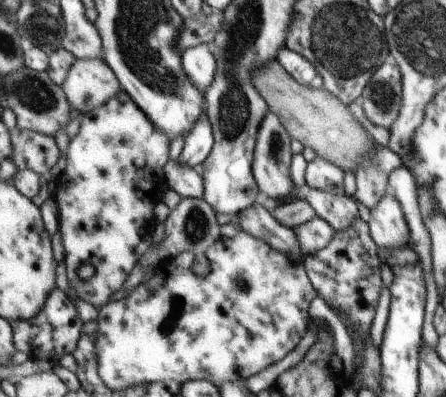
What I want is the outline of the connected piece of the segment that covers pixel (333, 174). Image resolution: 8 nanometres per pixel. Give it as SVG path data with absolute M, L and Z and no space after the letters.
M317 156L308 163L305 184L333 194L345 194L345 171L330 160Z

